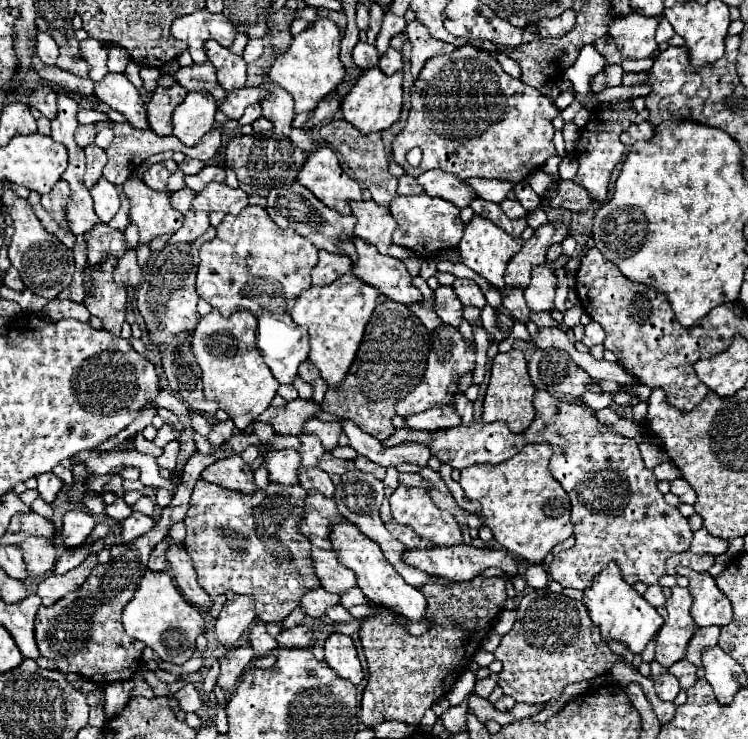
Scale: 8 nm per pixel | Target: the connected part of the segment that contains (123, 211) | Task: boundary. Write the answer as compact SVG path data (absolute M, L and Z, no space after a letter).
M122 193L122 207L120 207L120 211L114 215L114 219L108 223L112 229L120 229L120 231L124 231L126 227L128 227L128 223L130 223L130 217L128 217L128 209L130 209L130 205L128 205L128 199L124 197L124 193Z

